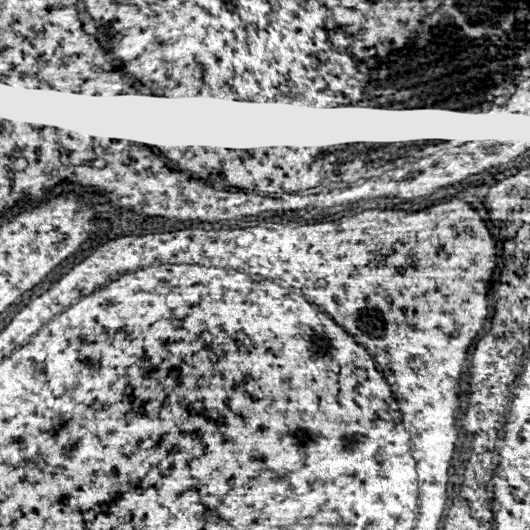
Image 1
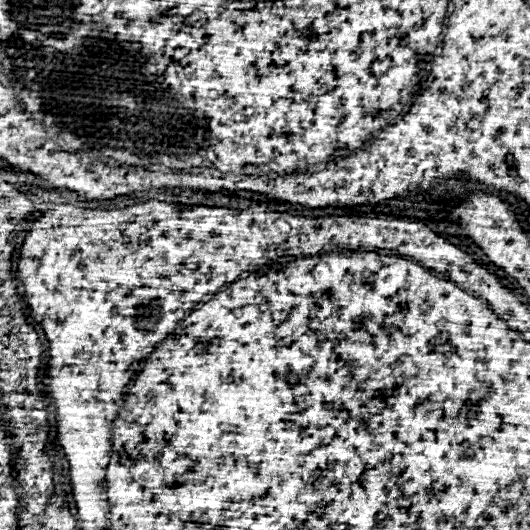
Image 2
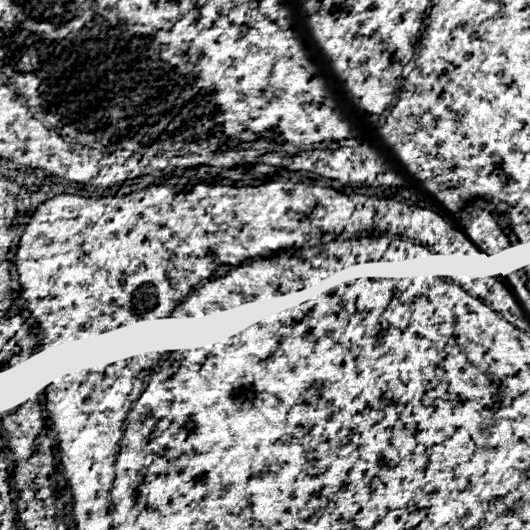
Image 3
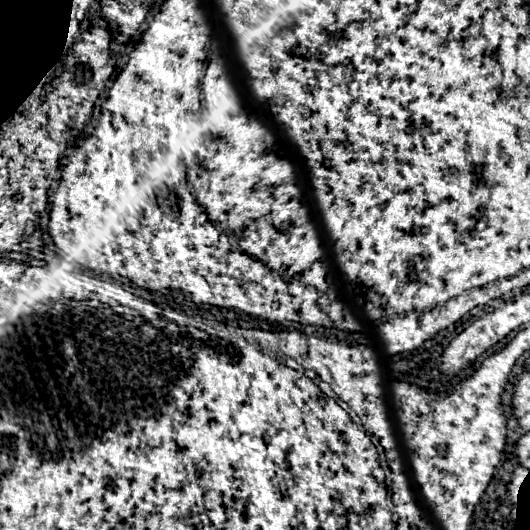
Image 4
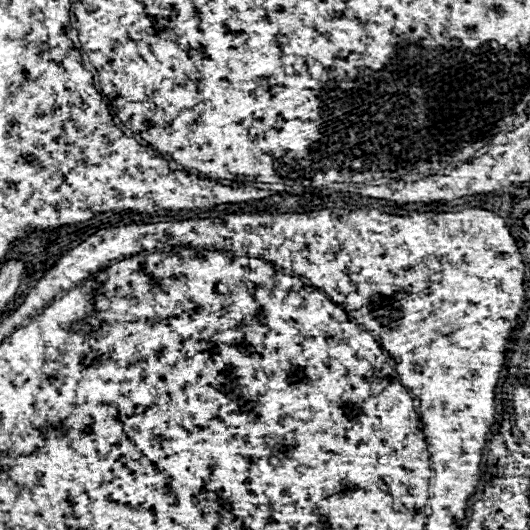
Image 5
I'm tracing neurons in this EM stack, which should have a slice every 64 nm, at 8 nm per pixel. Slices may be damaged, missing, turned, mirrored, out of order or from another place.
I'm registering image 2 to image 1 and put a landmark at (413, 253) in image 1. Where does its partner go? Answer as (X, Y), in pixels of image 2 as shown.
(106, 249)

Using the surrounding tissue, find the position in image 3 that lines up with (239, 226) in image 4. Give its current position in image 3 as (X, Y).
(228, 288)

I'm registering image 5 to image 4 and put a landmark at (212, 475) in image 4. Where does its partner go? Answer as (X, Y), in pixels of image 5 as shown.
(268, 48)

